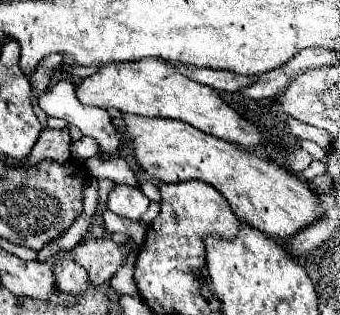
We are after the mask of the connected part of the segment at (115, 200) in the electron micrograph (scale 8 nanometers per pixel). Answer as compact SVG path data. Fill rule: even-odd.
M116 185L108 197L108 209L120 217L140 221L148 209L148 197L130 185Z

